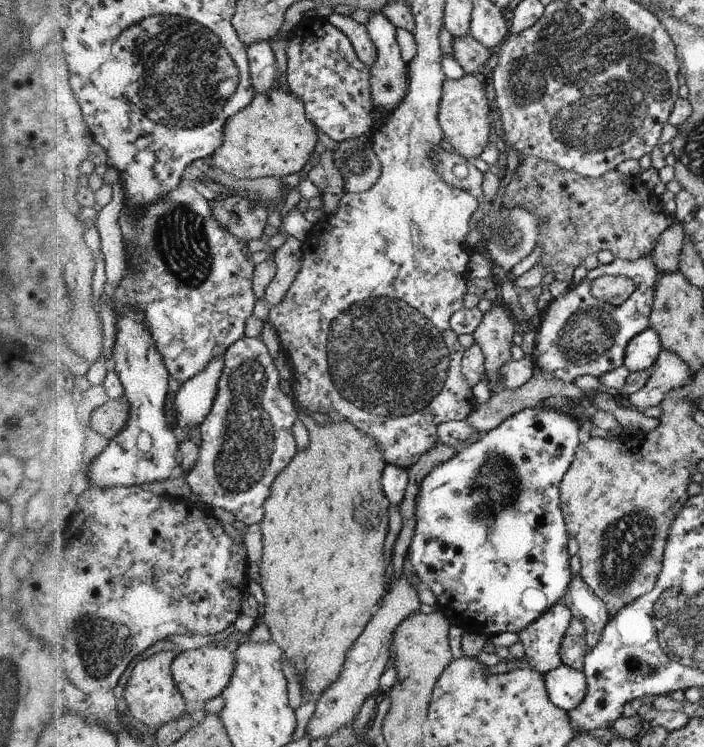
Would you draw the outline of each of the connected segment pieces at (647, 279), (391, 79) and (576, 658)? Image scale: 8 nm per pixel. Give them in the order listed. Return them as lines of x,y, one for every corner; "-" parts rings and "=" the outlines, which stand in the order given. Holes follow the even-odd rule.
651,254
632,262
615,258
610,264
599,264
588,271
580,284
571,284
566,294
553,299
550,305
540,312
541,323
535,334
532,354
534,365
550,371
556,378
567,383
573,383
584,374
598,378
622,366
627,346
634,340
634,334
648,328
656,276
657,264
-
602,275
629,276
635,284
634,292
618,306
597,299
591,293
591,286
594,279
=
374,12
368,22
367,30
378,47
378,60
371,66
370,86
374,110
383,109
392,112
408,94
407,64
402,60
399,41
395,37
397,28
381,12
=
572,617
565,635
562,637
559,655
562,665
574,667
576,670
584,668
584,659
590,647
585,639
585,626
581,620

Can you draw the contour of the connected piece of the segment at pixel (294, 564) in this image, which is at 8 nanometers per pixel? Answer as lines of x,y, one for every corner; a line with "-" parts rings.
303,415
301,420
309,432
310,448
300,452
300,458
296,458
296,462
292,462
292,466
288,466
288,470
280,474
275,482
272,496
265,506
267,517
261,525
263,526
266,552
264,552
262,559
264,564
261,564
261,582
267,594
265,622
272,629
273,640
283,646
288,660
299,670
301,686
310,692
309,701
317,700
318,702
321,694
340,678
340,674
344,670
347,653
350,652
351,646
355,644
360,634
363,634
362,630
365,629
364,626
368,624
368,620
374,616
374,608
376,608
378,600
383,598
384,572
386,570
384,570
385,556
382,556
382,546
384,546
384,538
386,538
386,532
388,532
388,506
390,504
388,504
389,500
386,495
382,494
382,486
380,486
380,478
382,478
382,471
386,462
375,439
359,431
350,421
344,420
341,423
331,422
330,424
328,422
322,425
316,423
314,419
307,415

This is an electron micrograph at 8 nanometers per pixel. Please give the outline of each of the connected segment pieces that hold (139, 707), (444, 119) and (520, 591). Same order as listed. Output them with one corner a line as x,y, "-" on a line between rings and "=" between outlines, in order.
160,652
152,658
141,660
135,666
128,682
125,698
133,716
152,728
160,728
162,724
182,718
188,714
188,704
173,673
177,653
=
464,75
460,80
448,79
443,86
439,123
445,134
445,145
465,159
474,160
488,144
493,103
486,97
486,81
476,75
=
538,405
513,414
495,429
483,433
482,438
469,444
449,461
433,468
428,476
424,477
420,483
416,500
415,514
417,517
415,519
417,521
414,536
407,554
412,566
414,566
416,576
436,596
436,610
444,614
452,624
461,626
468,633
476,633
486,638
492,638
497,633
502,632
519,633
523,628
538,620
552,605
562,601
568,585
571,584
572,572
570,572
570,564
568,564
570,554
566,548
568,546
567,526
564,526
565,518
562,518
561,486
582,441
580,422
570,412
562,412
562,409

